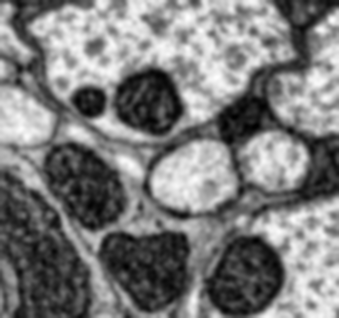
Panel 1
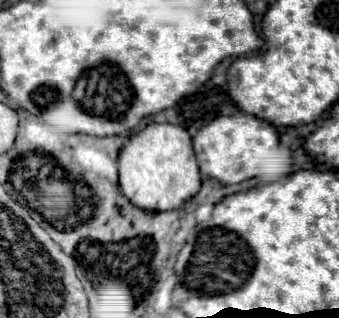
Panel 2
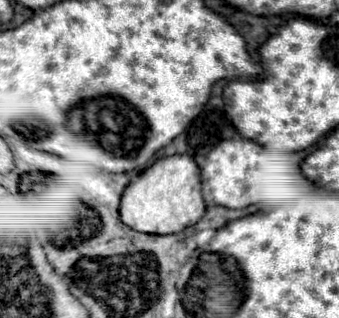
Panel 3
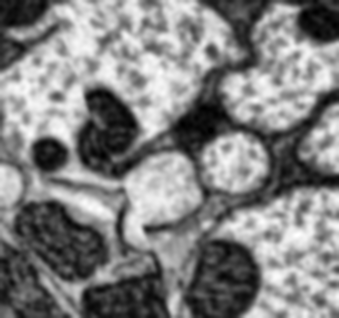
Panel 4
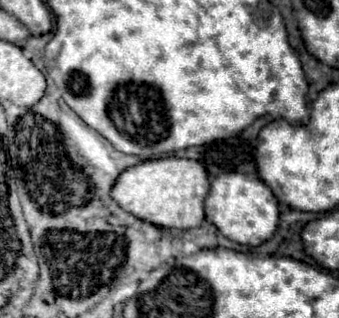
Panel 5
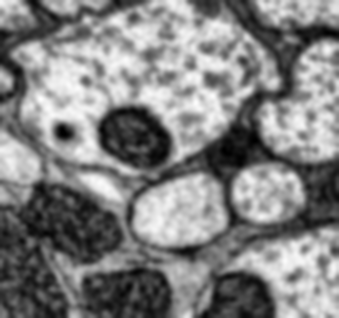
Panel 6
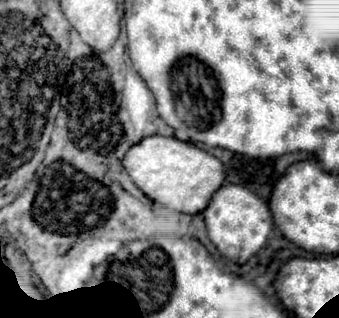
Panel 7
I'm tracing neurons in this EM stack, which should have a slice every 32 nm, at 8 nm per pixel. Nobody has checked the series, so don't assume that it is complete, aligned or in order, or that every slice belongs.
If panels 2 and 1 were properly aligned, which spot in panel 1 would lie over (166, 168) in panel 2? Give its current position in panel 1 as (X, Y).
(203, 178)

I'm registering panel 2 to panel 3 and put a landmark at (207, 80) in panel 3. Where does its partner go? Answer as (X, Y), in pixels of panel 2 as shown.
(215, 59)

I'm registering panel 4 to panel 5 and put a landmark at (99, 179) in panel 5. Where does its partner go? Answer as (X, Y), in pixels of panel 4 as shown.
(106, 232)

